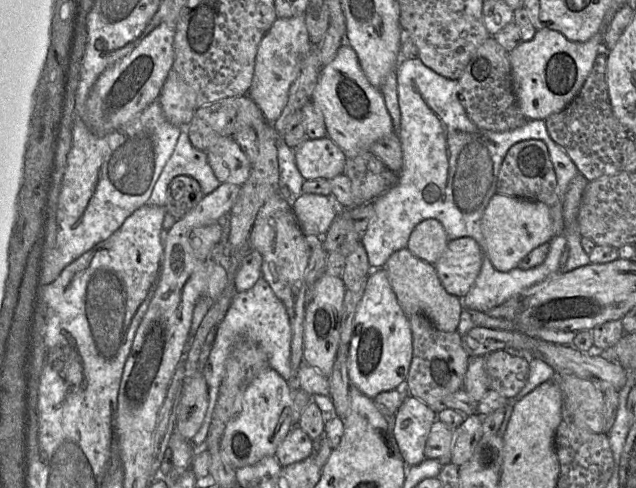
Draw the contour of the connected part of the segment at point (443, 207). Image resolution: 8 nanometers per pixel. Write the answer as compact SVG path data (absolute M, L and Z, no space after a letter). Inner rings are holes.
M412 59L399 60L399 65L389 73L382 85L386 107L401 142L403 167L399 173L398 184L375 198L375 217L360 238L372 268L383 268L394 252L406 248L414 228L426 219L438 220L443 225L449 240L471 237L485 252L481 219L491 198L498 194L497 180L502 162L511 146L518 142L534 139L546 145L561 198L564 197L570 181L579 173L564 148L550 137L544 120L528 120L524 125L504 132L477 127L467 116L459 99L457 80L437 74L425 66L420 59Z

